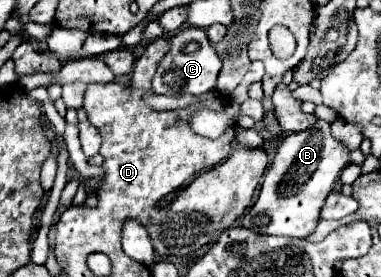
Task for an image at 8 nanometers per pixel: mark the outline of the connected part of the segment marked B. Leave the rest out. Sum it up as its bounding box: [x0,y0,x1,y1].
[242,123,350,239]

